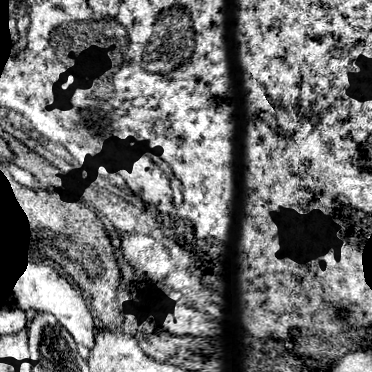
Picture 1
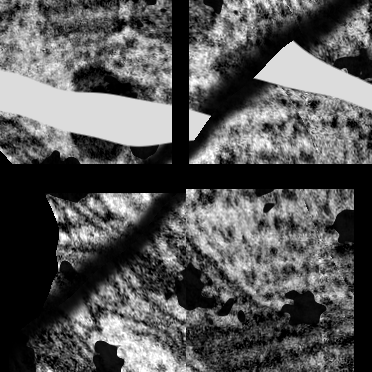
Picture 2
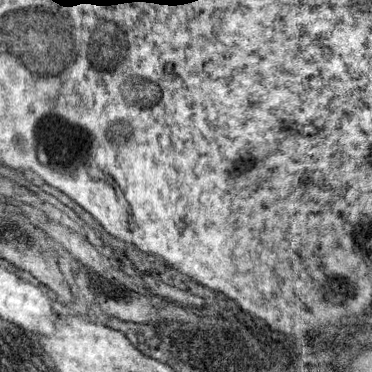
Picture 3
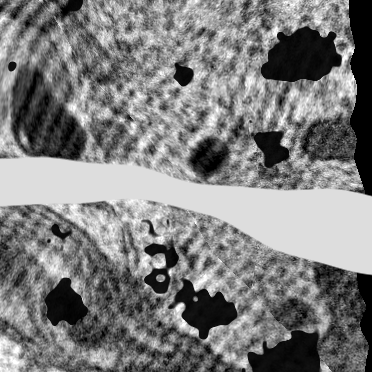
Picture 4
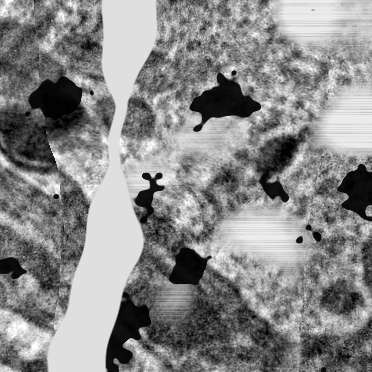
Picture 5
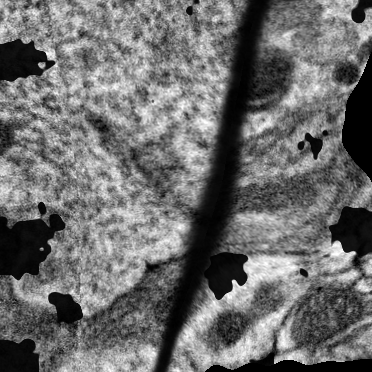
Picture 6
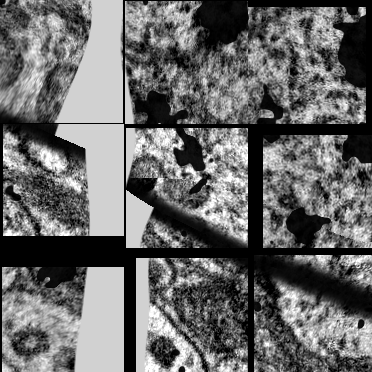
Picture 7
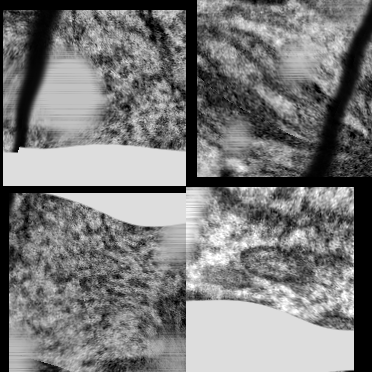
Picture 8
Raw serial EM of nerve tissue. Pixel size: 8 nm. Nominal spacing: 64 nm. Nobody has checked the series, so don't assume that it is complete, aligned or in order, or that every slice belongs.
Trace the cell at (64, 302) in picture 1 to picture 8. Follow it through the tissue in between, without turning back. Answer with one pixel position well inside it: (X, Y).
(237, 164)

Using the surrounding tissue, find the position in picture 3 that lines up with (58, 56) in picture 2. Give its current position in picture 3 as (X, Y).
(19, 98)

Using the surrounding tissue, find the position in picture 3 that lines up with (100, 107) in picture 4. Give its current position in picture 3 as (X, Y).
(114, 107)

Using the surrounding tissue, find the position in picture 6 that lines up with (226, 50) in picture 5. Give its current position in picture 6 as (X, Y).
(145, 26)

